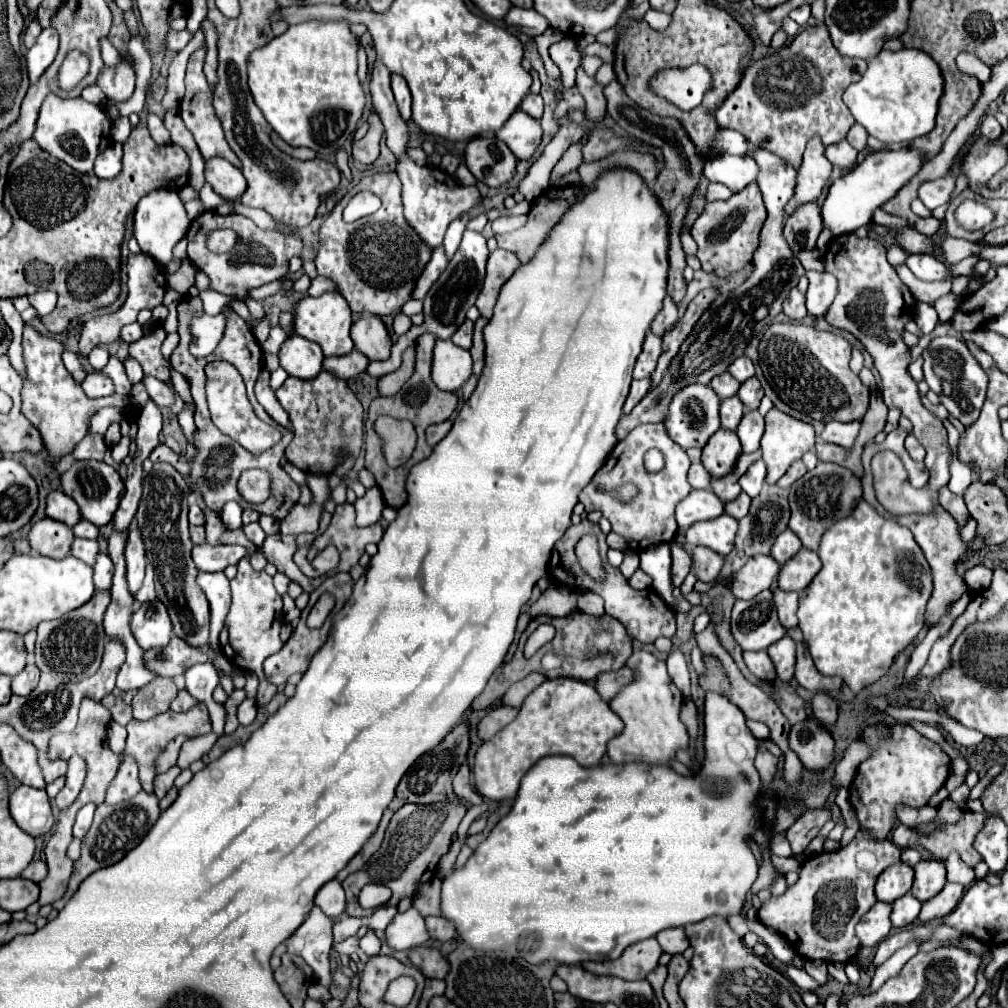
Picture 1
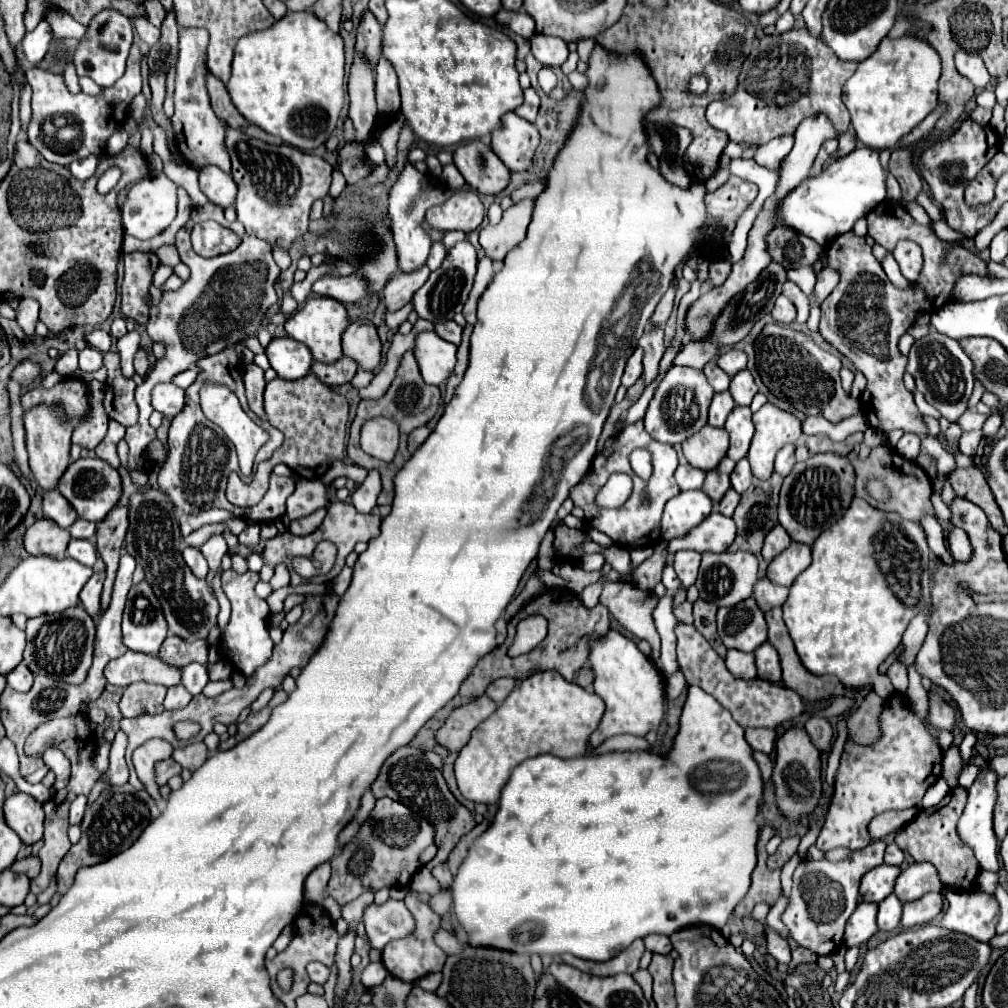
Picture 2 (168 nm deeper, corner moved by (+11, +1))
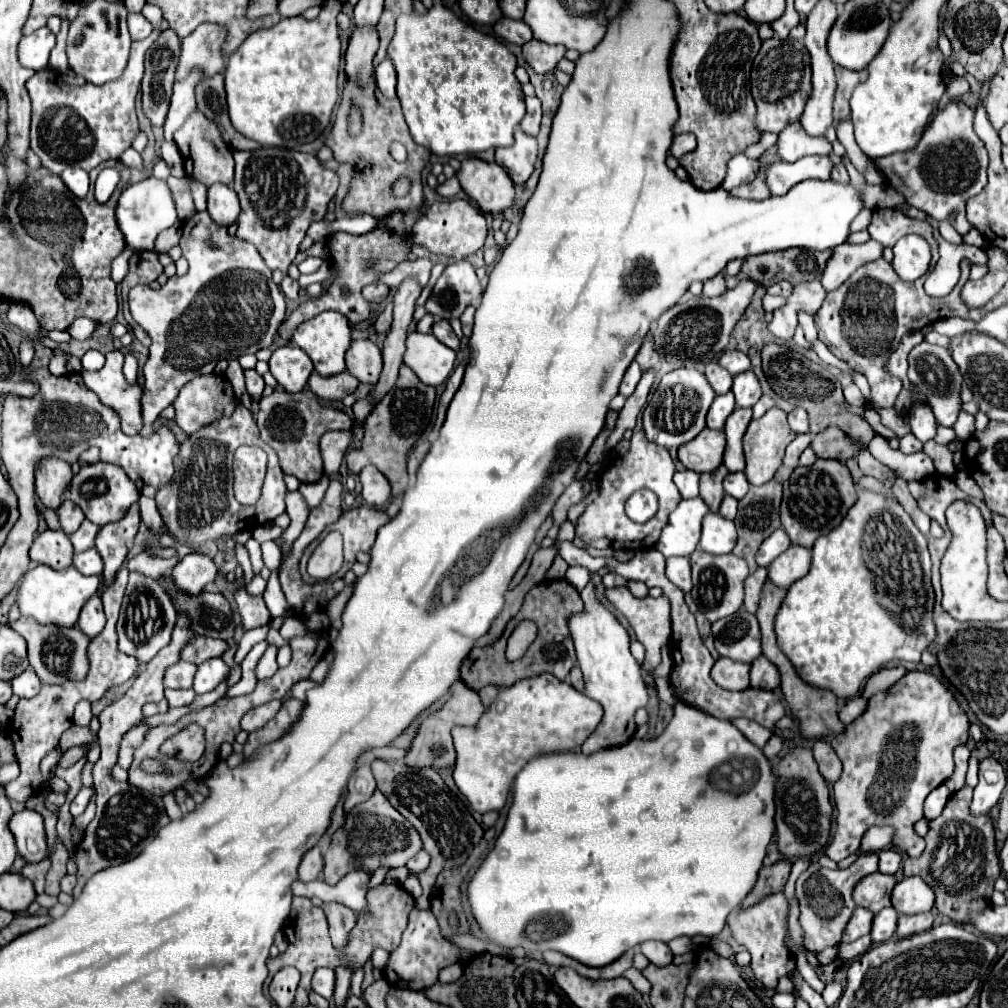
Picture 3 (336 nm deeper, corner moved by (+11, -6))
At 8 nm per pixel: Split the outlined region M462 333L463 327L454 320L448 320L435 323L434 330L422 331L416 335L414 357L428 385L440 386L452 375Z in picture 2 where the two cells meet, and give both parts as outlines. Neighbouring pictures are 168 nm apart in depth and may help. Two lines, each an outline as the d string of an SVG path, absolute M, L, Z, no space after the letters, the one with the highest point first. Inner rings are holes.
M454 320L443 321L435 323L434 332L441 337L441 339L449 341L453 345L459 346L461 343L461 335L463 327L460 327Z
M433 330L416 335L413 352L428 385L440 386L447 382L457 363L457 346L441 339Z

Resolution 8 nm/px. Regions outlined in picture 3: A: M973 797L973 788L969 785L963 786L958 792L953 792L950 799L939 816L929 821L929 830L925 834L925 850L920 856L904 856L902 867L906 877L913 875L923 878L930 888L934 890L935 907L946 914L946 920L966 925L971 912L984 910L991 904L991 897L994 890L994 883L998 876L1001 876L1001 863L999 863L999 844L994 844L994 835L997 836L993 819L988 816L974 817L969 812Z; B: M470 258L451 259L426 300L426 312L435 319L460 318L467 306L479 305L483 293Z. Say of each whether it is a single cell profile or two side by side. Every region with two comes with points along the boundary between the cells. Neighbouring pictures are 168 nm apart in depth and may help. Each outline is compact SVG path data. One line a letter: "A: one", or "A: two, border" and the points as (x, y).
A: one
B: one

